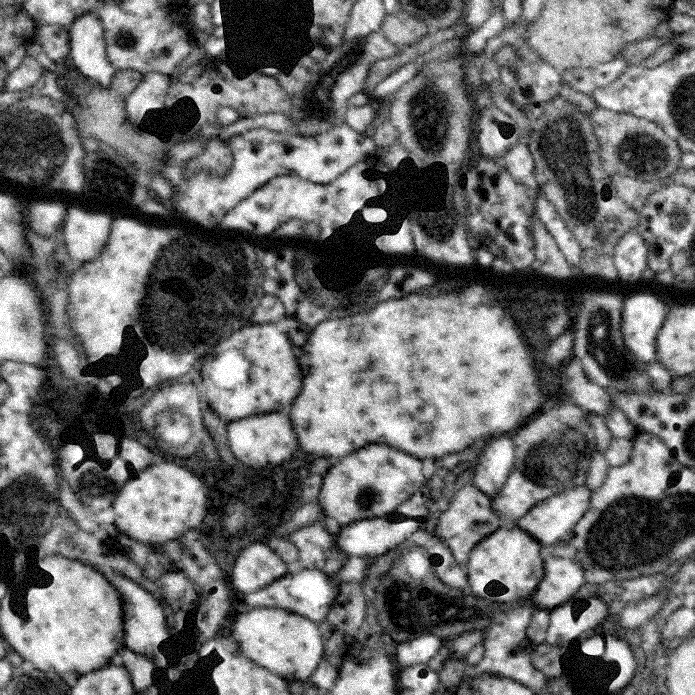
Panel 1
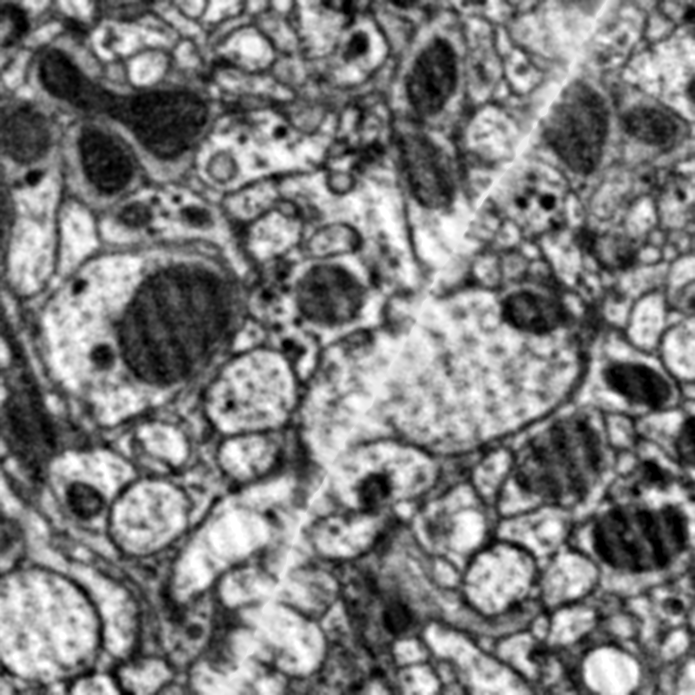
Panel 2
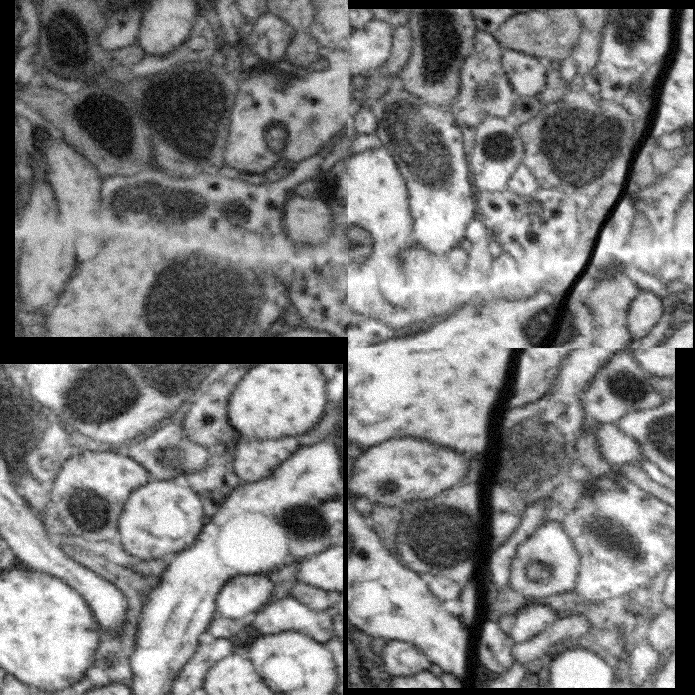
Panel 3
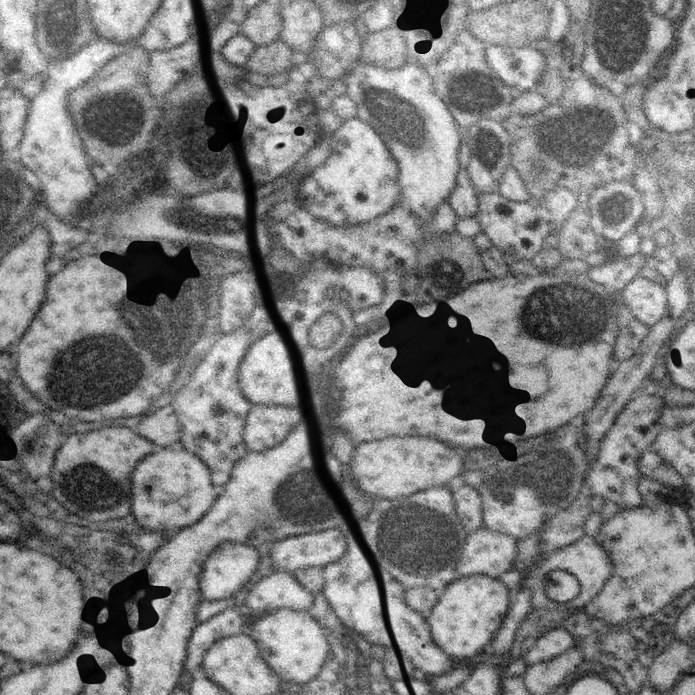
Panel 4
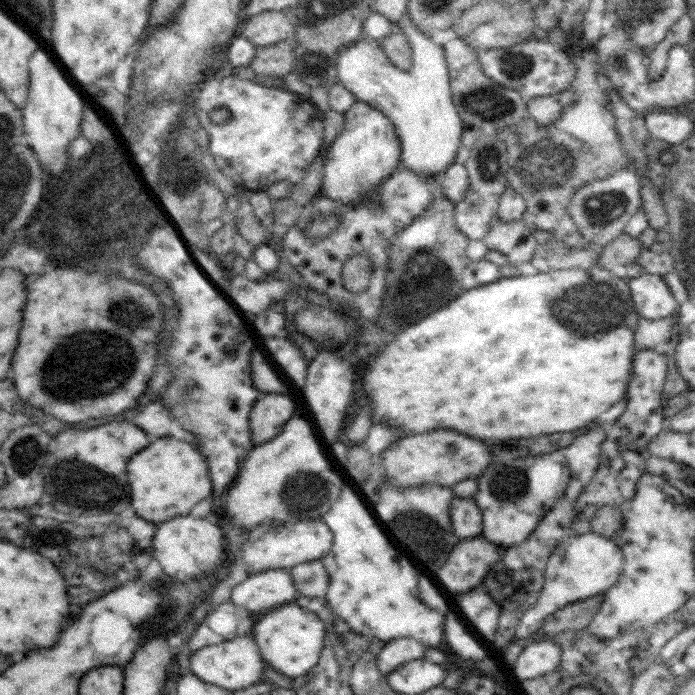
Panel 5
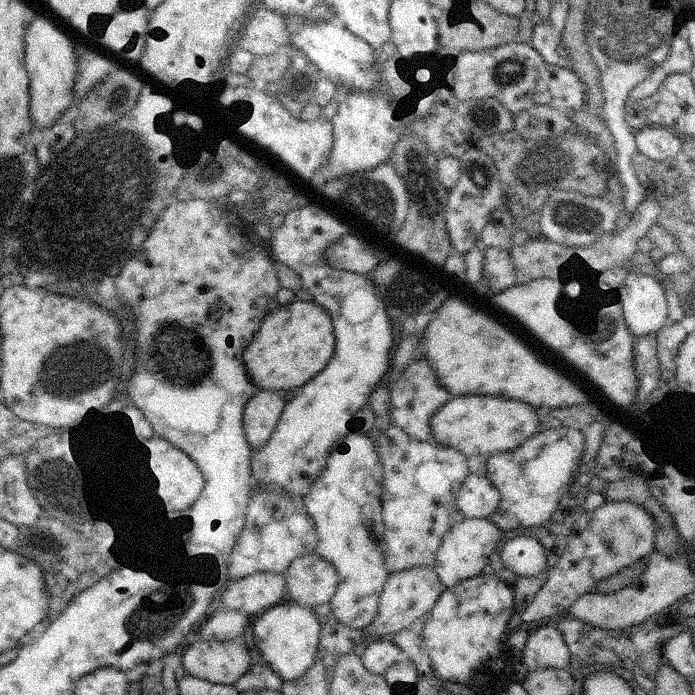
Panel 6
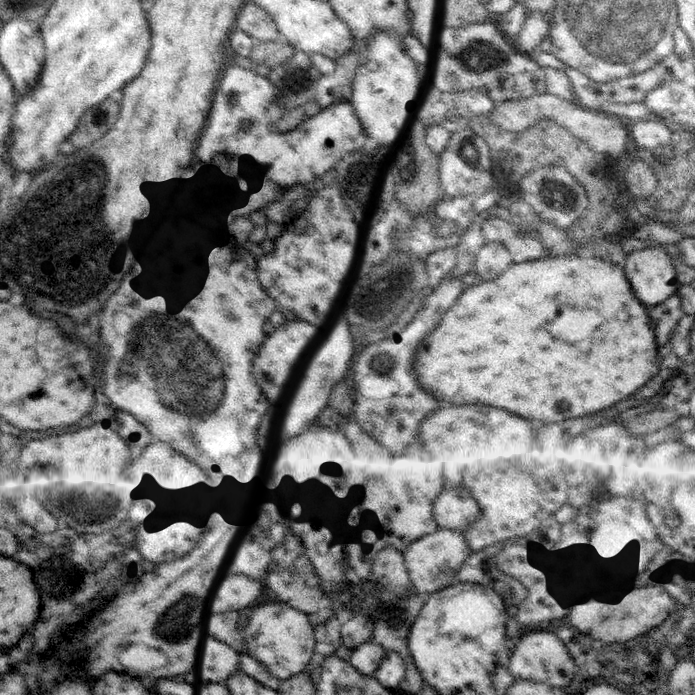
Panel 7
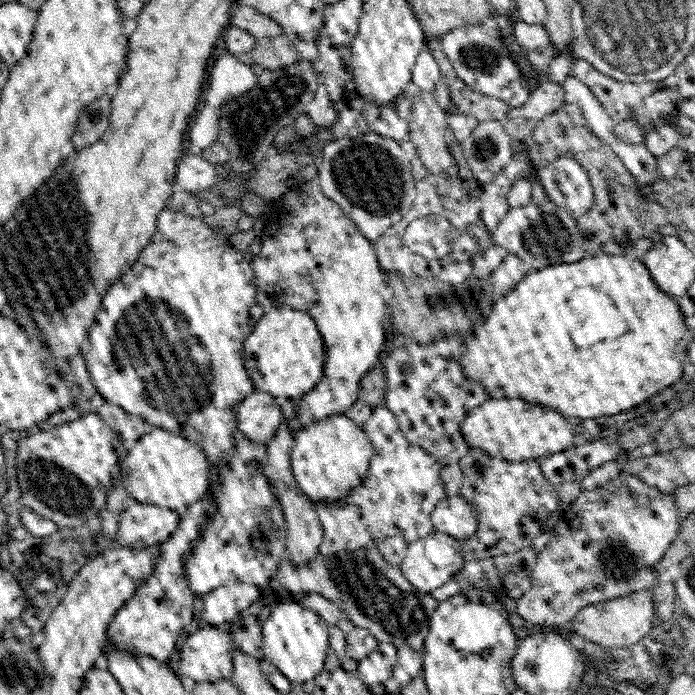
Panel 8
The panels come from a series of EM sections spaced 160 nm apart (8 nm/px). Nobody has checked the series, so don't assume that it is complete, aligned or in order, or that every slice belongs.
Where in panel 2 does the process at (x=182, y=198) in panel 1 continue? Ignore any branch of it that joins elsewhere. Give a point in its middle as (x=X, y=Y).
(x=263, y=144)

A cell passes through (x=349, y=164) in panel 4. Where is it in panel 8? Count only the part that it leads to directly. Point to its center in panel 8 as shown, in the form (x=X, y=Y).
(x=390, y=36)

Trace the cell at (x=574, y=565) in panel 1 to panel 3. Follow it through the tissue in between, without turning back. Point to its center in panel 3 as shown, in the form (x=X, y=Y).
(x=551, y=545)

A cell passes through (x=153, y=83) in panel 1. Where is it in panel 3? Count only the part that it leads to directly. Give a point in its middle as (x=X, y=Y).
(x=170, y=18)

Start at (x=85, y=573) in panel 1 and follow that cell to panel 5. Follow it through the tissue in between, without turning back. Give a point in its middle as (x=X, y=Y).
(x=3, y=597)

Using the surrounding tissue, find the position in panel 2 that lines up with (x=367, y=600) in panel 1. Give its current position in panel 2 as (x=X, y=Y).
(x=371, y=598)

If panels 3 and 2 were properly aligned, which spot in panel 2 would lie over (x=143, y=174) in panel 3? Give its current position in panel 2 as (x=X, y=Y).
(x=126, y=192)

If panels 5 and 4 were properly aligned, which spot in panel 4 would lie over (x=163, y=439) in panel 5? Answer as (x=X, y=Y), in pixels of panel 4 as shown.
(x=163, y=445)

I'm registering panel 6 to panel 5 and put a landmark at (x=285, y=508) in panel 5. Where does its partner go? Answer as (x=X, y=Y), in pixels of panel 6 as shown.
(x=277, y=511)

